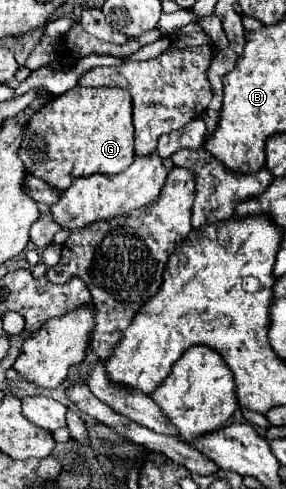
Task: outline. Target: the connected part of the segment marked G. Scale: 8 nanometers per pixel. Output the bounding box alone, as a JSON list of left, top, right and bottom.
[19,89,135,191]

